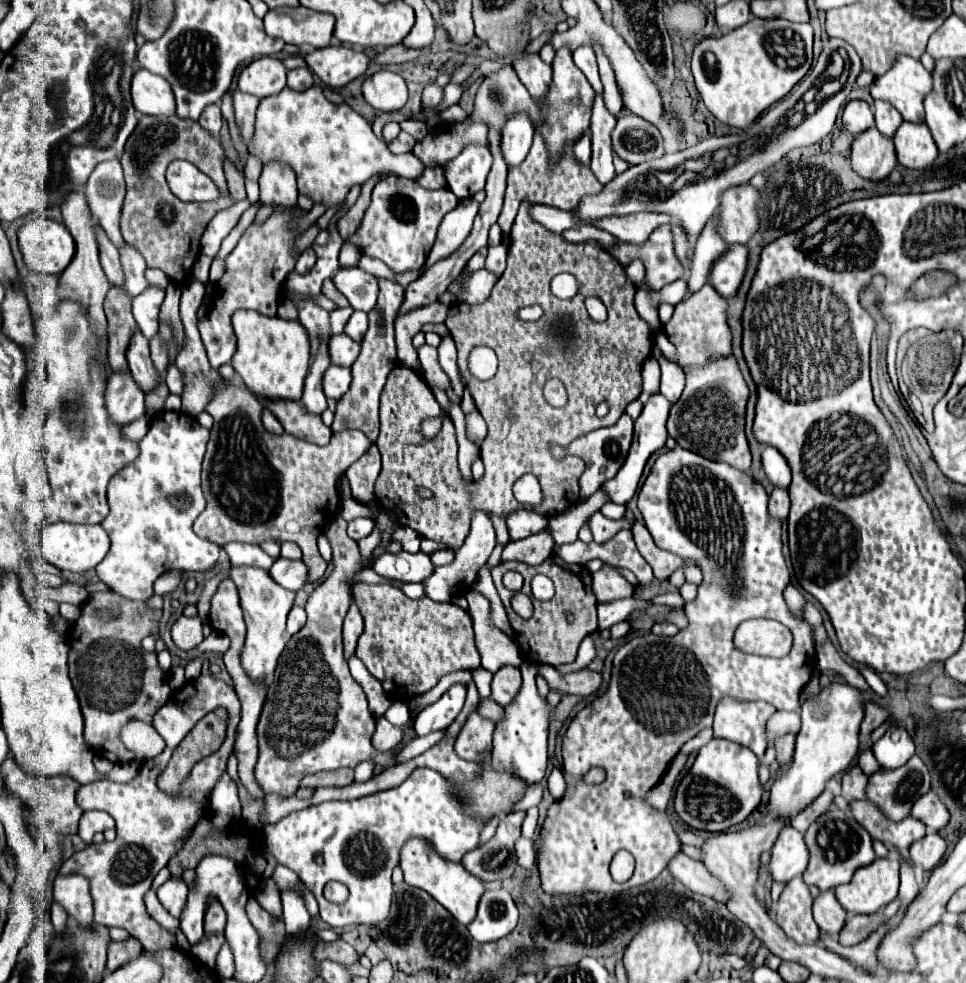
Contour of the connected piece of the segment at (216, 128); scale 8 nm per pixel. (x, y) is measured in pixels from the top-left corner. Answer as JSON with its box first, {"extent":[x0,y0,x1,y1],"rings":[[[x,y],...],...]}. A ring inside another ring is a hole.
{"extent":[199,105,221,137],"rings":[[[209,105],[205,111],[203,111],[203,117],[199,119],[199,125],[203,129],[207,129],[213,137],[219,137],[219,131],[221,131],[221,109],[217,105]]]}

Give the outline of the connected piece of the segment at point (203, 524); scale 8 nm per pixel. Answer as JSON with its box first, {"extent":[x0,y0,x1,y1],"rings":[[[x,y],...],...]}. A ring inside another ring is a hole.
{"extent":[193,381,371,583],"rings":[[[217,381],[205,411],[215,421],[203,461],[207,505],[195,519],[193,531],[219,545],[229,541],[253,545],[265,541],[297,543],[307,565],[307,583],[319,581],[327,561],[317,549],[317,537],[337,517],[341,503],[337,477],[367,451],[367,445],[371,445],[367,437],[359,429],[343,429],[333,433],[329,447],[324,447],[287,433],[273,435],[261,423],[263,405],[259,399],[243,383],[235,381]]]}

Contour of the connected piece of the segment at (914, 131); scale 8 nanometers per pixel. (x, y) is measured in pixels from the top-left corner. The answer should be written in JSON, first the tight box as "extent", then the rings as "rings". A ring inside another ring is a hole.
{"extent":[893,121,939,169],"rings":[[[903,121],[893,141],[899,163],[909,169],[923,169],[931,165],[939,155],[935,141],[931,139],[931,133],[925,123]]]}

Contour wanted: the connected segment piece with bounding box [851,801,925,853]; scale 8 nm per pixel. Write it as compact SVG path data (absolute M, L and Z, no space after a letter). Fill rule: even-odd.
M853 801L851 813L873 835L873 839L883 841L885 845L891 843L903 853L907 853L913 841L925 835L925 825L919 823L913 815L907 815L903 821L891 821L885 813L871 805L871 801Z

